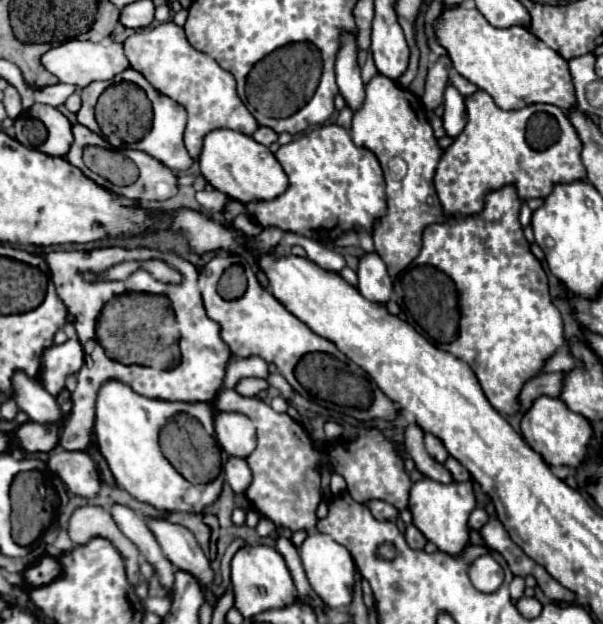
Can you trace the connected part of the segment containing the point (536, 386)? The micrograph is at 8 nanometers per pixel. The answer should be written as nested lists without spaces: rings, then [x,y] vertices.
[[[544,372],[536,378],[532,378],[530,382],[524,384],[522,392],[520,392],[520,404],[522,408],[530,408],[532,402],[540,396],[552,396],[558,398],[562,394],[562,376],[564,372]]]

